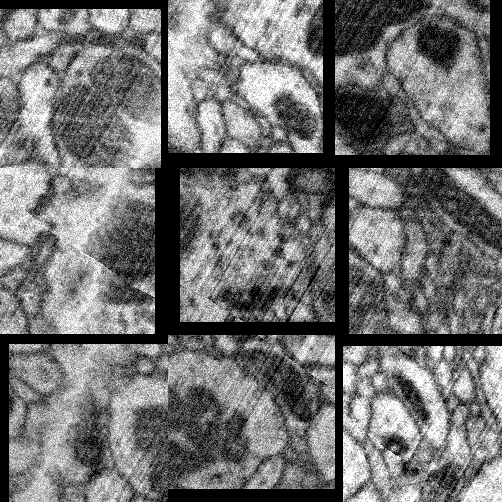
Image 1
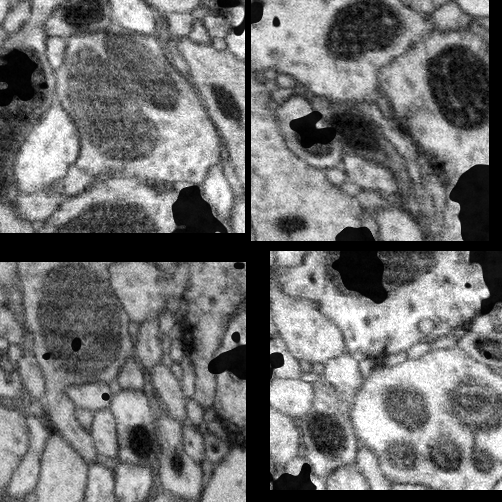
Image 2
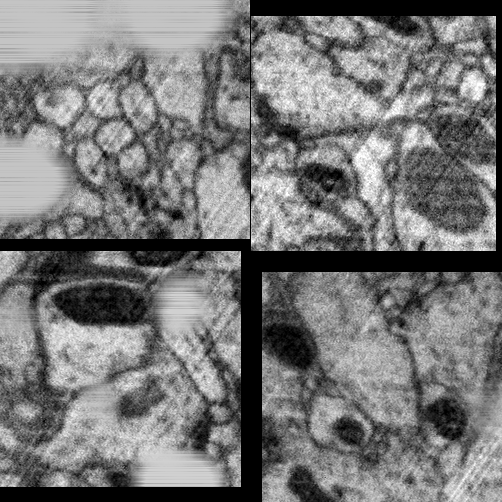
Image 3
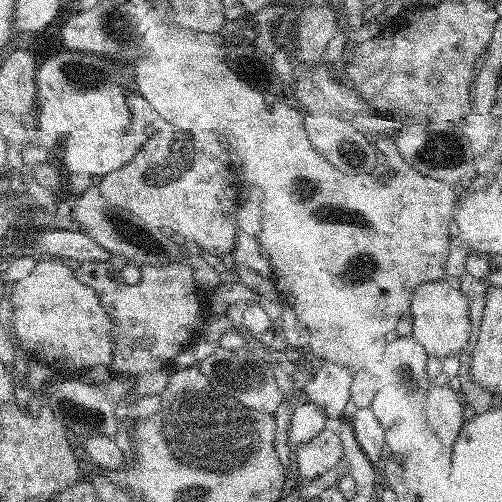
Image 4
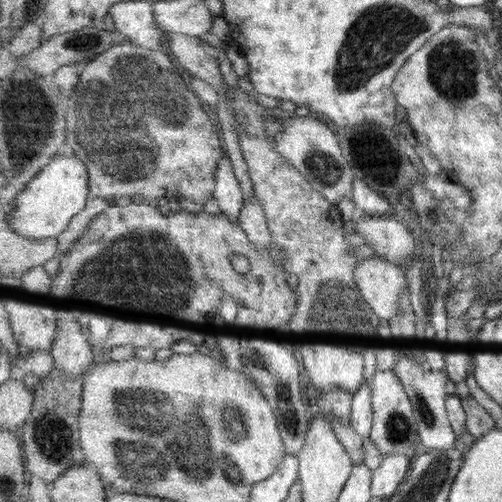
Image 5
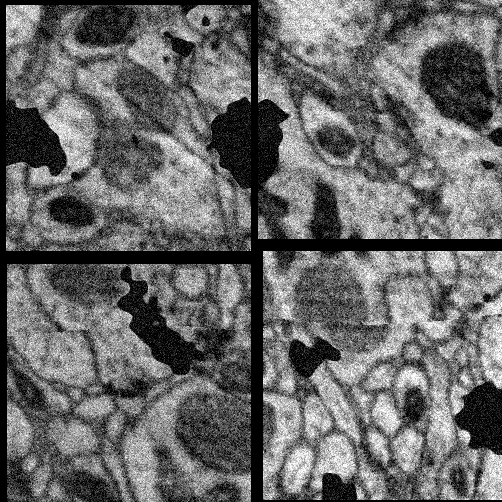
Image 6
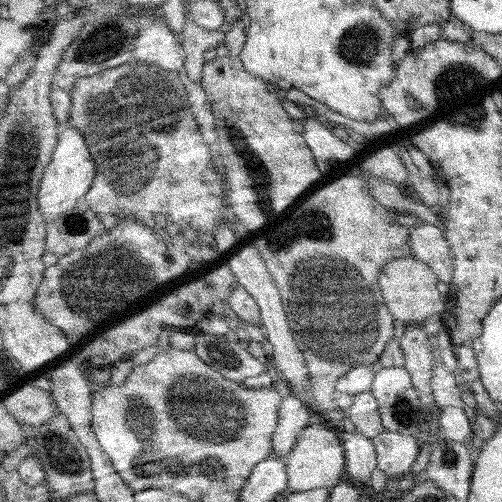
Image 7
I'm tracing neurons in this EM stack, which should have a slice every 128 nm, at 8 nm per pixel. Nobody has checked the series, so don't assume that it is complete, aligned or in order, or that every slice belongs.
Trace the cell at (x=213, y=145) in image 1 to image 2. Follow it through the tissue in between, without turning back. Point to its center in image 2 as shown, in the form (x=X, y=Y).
(x=220, y=194)

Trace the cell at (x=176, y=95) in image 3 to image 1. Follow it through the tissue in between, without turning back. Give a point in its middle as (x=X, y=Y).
(x=379, y=235)

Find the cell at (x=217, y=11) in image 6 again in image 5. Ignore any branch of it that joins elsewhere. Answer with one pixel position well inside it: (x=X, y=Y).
(x=189, y=17)

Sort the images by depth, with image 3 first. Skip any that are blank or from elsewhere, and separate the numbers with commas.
3, 4, 6, 7, 2, 5, 1

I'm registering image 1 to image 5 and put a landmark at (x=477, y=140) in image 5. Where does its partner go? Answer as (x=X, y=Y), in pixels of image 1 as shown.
(x=464, y=112)

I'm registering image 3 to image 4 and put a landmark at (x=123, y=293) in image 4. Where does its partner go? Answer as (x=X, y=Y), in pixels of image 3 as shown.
(x=349, y=58)

